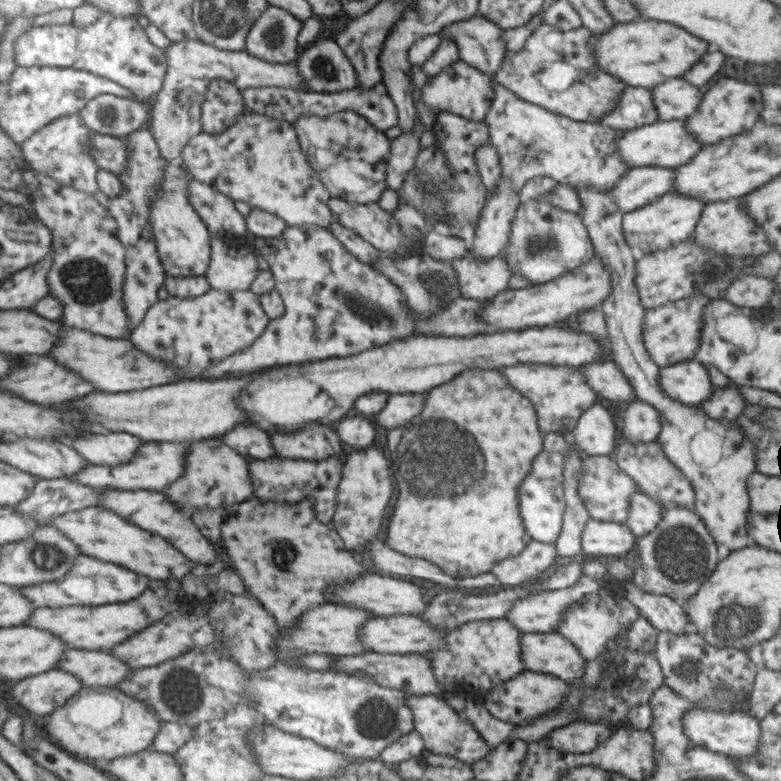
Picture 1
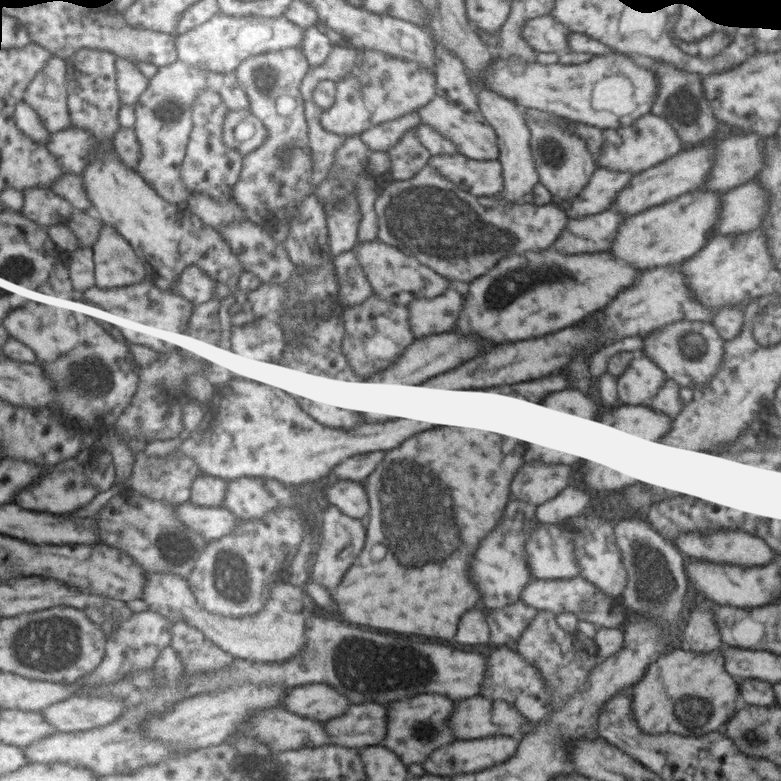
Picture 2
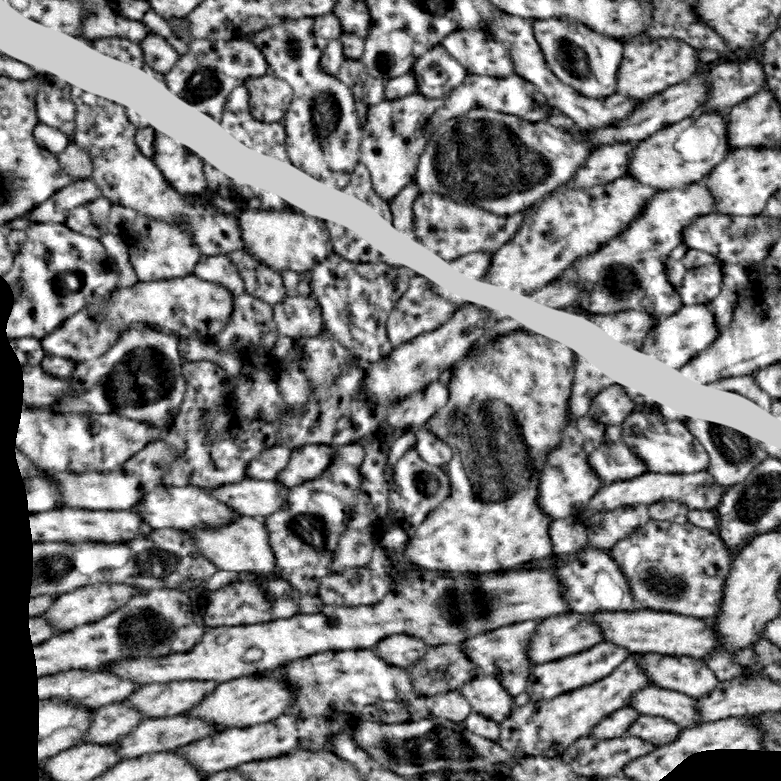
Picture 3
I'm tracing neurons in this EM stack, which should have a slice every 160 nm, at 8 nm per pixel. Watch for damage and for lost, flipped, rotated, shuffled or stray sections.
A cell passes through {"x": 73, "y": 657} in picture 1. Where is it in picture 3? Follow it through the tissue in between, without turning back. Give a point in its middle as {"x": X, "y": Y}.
{"x": 111, "y": 722}

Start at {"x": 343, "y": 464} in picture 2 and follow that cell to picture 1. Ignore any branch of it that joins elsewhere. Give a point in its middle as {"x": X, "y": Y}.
{"x": 399, "y": 410}

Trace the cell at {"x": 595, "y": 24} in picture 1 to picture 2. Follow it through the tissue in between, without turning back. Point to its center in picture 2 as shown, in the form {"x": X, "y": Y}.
{"x": 543, "y": 34}

